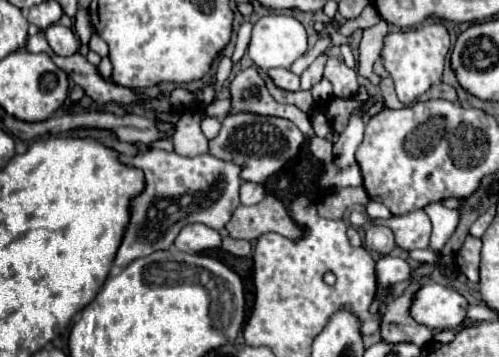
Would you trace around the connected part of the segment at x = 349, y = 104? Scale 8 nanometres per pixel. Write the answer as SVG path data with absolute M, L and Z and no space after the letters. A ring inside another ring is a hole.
M332 98L328 108L326 108L326 118L332 124L332 130L340 134L350 120L350 114L358 110L358 100L356 98Z

